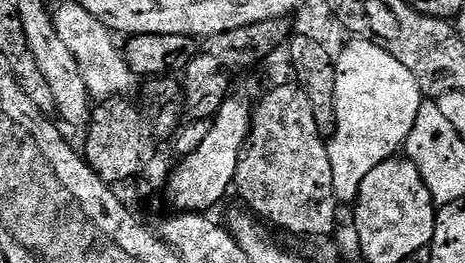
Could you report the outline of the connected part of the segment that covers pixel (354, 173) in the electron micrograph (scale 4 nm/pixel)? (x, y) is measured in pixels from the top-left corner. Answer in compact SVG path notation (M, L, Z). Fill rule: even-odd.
M357 37L352 41L346 42L342 55L336 59L337 76L335 77L335 117L337 124L335 125L335 133L327 139L327 146L329 148L329 160L331 161L331 177L333 188L335 189L338 202L349 203L354 202L357 198L358 189L361 188L363 178L375 169L376 165L383 165L383 161L394 158L404 148L405 142L409 139L411 129L415 125L415 117L419 117L419 109L423 102L423 96L419 85L415 81L415 77L411 73L411 69L406 69L400 61L395 61L395 57L391 57L391 53L384 51L378 43L369 42L368 38Z

